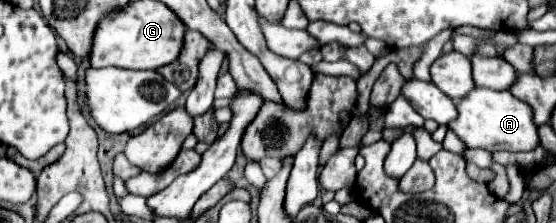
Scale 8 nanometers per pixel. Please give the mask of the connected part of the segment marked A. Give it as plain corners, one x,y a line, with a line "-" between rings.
474,88
466,98
456,102
458,118
450,122
450,128
468,148
482,148
490,152
526,152
540,144
538,126
534,124
532,108
512,96
510,92
496,92
488,88

